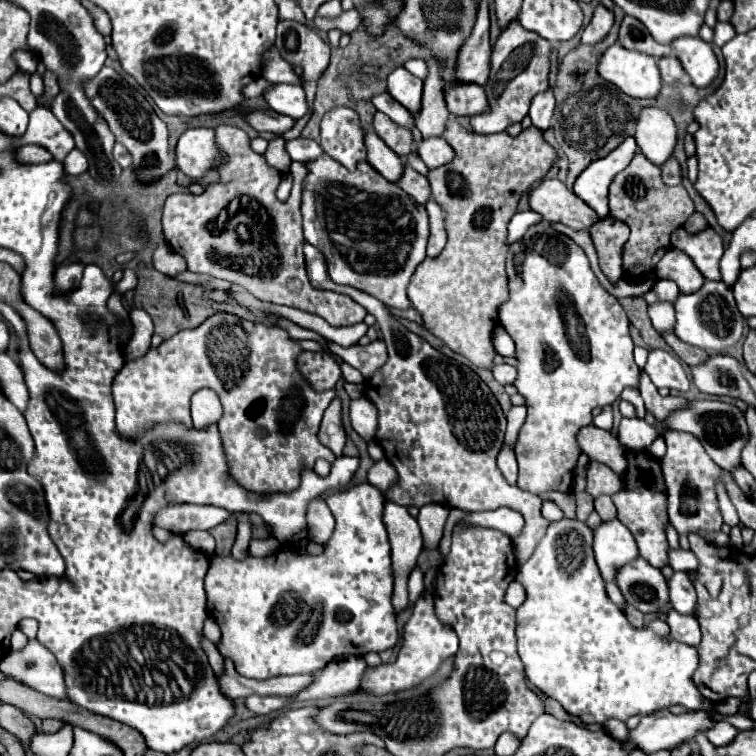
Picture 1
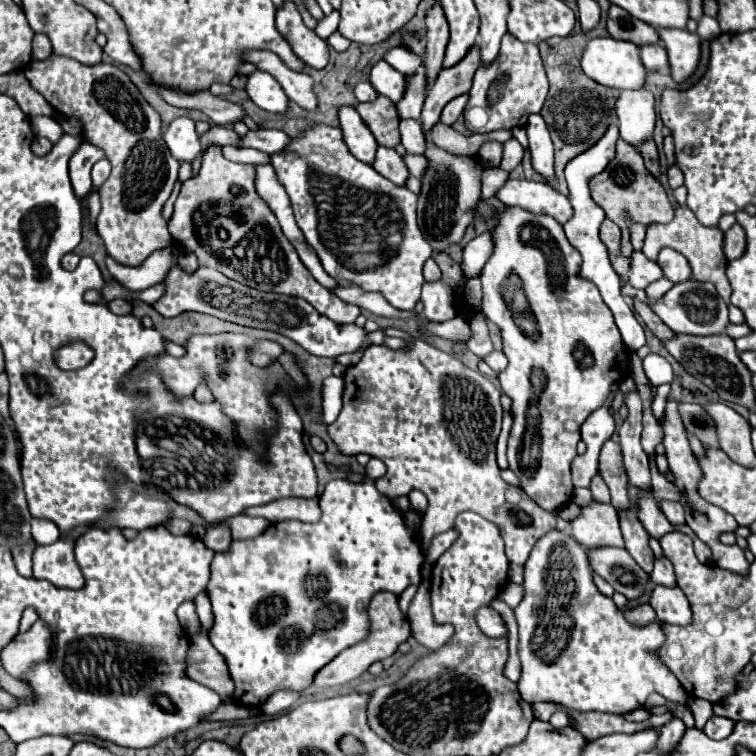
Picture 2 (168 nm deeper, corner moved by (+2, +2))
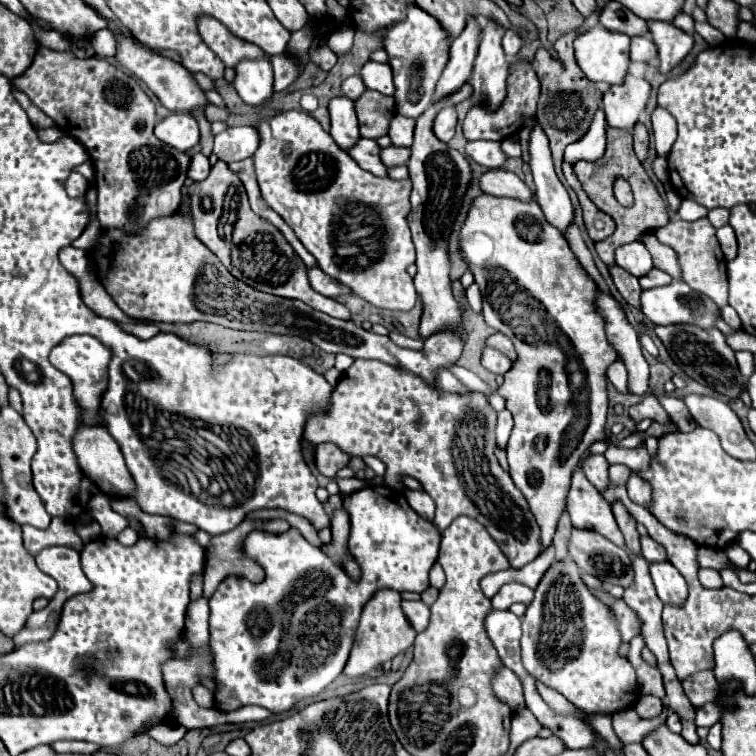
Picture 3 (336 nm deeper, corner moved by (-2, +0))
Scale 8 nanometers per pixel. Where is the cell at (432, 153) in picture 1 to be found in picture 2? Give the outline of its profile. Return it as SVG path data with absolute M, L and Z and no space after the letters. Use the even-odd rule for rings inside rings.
M402 120L400 122L400 134L402 134L402 146L410 152L410 154L424 154L426 150L426 136L424 136L424 128L420 126L418 120Z

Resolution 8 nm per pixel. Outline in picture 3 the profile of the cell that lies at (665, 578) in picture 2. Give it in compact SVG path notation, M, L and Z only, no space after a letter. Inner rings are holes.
M640 536L640 546L642 546L642 556L648 562L664 562L666 560L664 548L658 542L654 542L650 536Z

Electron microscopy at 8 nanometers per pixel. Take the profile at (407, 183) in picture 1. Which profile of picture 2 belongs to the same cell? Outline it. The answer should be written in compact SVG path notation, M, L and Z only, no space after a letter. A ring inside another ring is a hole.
M378 148L376 152L376 162L372 164L376 172L380 172L384 178L388 178L394 184L404 186L408 180L408 166L404 166L404 160L396 154L396 150L390 148Z

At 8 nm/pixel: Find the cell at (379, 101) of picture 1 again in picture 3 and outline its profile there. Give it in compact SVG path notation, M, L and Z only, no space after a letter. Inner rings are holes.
M348 76L342 82L342 94L348 96L350 100L356 100L364 90L366 90L366 86L362 84L362 78L360 76Z

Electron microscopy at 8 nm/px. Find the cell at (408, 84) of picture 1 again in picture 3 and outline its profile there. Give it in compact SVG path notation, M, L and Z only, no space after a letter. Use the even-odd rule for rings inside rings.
M368 60L360 72L364 86L370 90L376 90L380 94L392 96L394 94L394 82L392 82L392 70L388 64L380 64L380 62L372 62Z

